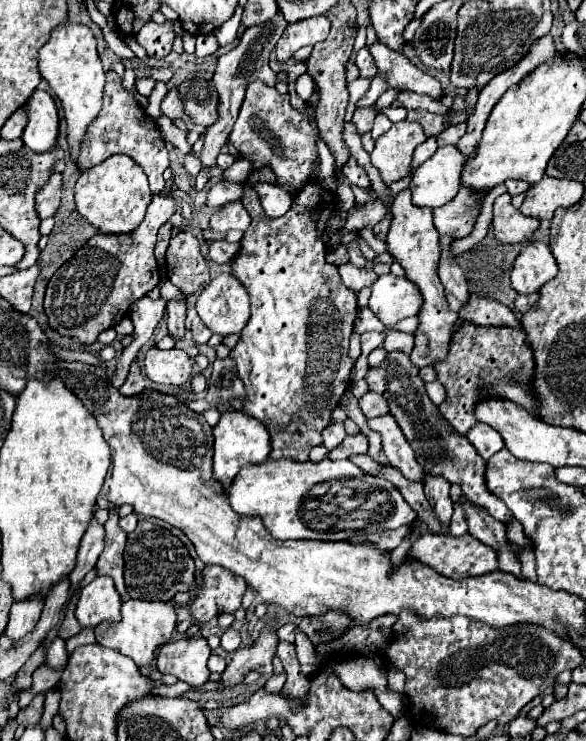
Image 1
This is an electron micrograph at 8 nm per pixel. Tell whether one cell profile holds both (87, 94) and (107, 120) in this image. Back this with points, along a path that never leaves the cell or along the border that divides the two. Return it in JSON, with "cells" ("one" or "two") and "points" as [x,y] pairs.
{"cells":"two","points":[[75,161],[78,159],[80,143],[87,131],[87,126],[96,119],[101,111],[106,73]]}

